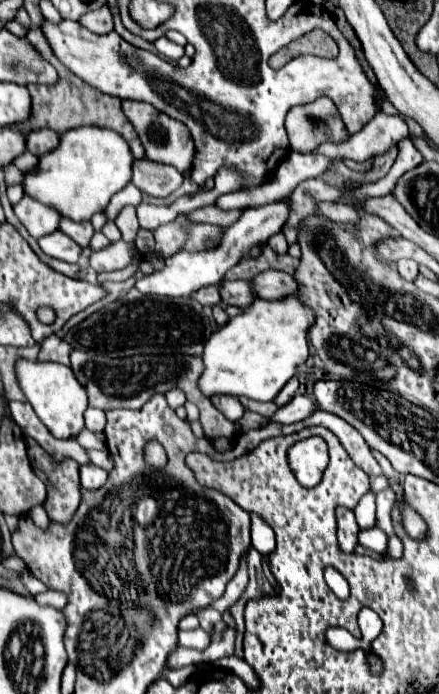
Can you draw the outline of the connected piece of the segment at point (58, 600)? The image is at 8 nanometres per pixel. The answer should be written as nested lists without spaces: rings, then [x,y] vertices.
[[[50,589],[44,593],[36,595],[35,600],[40,605],[49,605],[60,610],[62,610],[68,602],[67,597],[63,593]]]

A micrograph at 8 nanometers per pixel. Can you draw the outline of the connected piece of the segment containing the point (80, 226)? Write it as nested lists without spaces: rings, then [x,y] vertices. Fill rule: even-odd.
[[[63,217],[63,219],[61,219],[59,229],[61,229],[65,235],[69,235],[69,237],[71,237],[77,245],[81,245],[81,247],[87,247],[87,245],[89,245],[89,241],[91,241],[91,237],[93,237],[93,233],[95,233],[95,229],[93,229],[91,221],[75,223],[75,221],[67,219],[67,217]]]

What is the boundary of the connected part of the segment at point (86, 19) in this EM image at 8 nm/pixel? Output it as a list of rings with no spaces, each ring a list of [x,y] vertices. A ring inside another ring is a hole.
[[[101,7],[97,11],[89,11],[85,13],[79,23],[83,27],[87,27],[89,31],[97,33],[97,35],[105,35],[109,31],[113,31],[113,17],[111,17],[111,11],[107,7]]]

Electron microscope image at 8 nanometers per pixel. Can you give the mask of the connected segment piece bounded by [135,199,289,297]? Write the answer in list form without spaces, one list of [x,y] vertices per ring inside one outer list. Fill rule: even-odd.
[[[279,199],[279,201],[263,205],[263,207],[249,207],[243,211],[239,221],[225,231],[223,243],[219,245],[217,251],[197,251],[197,253],[181,251],[181,253],[175,253],[175,255],[165,259],[163,269],[139,279],[135,283],[135,287],[139,291],[145,291],[145,295],[191,297],[195,291],[199,291],[203,287],[221,283],[223,275],[245,257],[245,251],[249,251],[249,247],[253,247],[257,243],[267,243],[267,239],[271,235],[281,231],[287,217],[289,217],[289,199]]]

